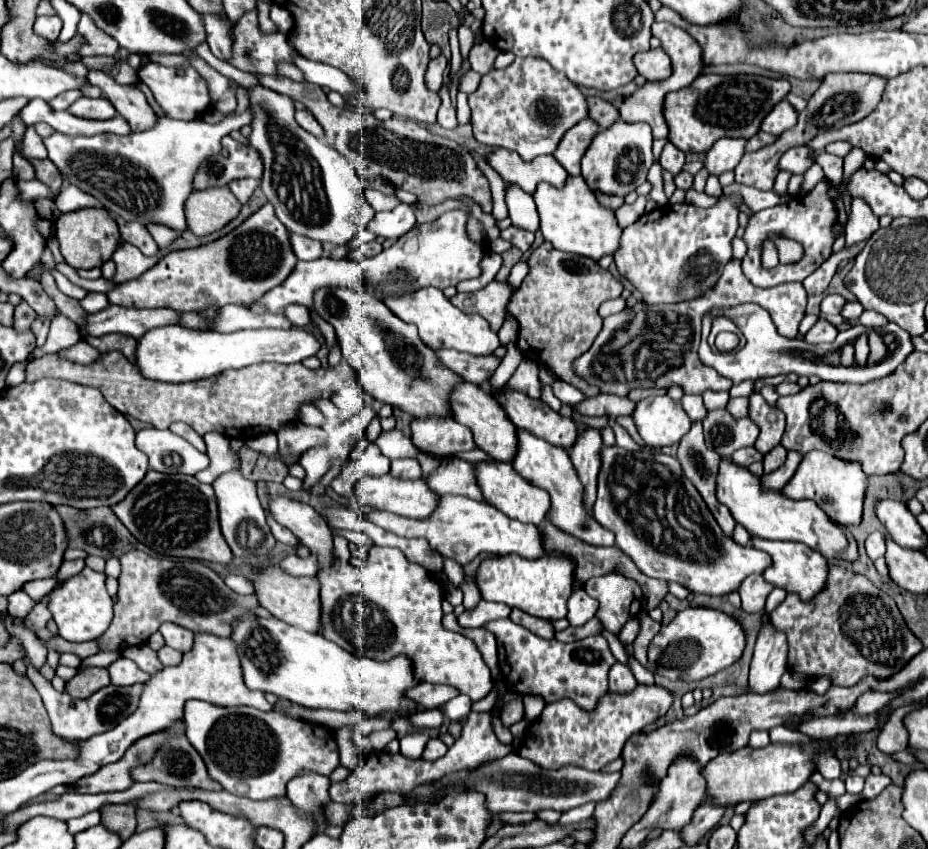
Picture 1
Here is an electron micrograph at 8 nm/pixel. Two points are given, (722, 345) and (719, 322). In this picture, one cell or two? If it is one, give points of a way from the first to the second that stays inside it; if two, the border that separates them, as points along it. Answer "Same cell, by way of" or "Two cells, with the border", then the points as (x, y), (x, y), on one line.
Two cells, with the border (717, 351), (717, 347), (715, 346), (716, 337), (719, 334), (724, 333), (735, 334), (739, 337), (740, 342), (736, 347), (736, 350)

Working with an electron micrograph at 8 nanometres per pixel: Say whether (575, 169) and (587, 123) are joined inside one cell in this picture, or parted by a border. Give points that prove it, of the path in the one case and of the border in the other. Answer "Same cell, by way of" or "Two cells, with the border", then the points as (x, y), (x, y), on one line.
Same cell, by way of (570, 168), (574, 140)

